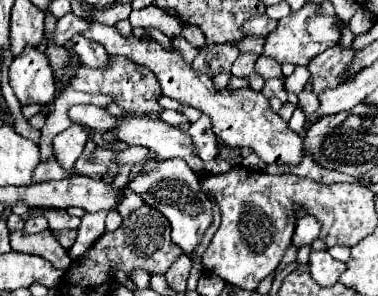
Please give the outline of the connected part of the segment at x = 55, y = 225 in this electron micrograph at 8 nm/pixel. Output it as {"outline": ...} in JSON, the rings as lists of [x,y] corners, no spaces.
{"outline":[[[33,208],[29,210],[29,214],[45,214],[45,218],[49,220],[49,228],[59,230],[59,228],[79,228],[81,218],[77,216],[69,216],[65,210],[43,210],[43,208]]]}

